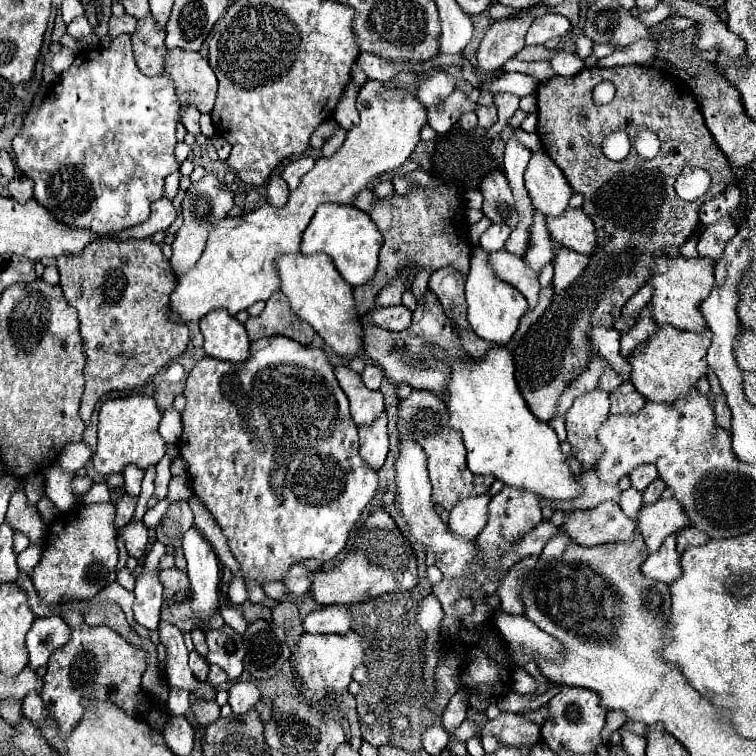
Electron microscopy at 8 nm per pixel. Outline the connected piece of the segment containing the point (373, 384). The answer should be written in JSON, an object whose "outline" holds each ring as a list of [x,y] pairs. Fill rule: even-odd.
{"outline":[[[368,364],[362,372],[362,380],[364,380],[366,388],[370,388],[370,390],[378,390],[382,378],[384,378],[384,374],[382,374],[380,366],[376,366],[376,364]]]}

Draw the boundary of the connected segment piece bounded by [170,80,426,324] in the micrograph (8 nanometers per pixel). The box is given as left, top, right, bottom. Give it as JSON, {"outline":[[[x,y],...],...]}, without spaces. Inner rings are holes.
{"outline":[[[366,80],[358,92],[356,106],[360,124],[348,130],[342,148],[334,156],[316,160],[300,186],[290,192],[286,206],[274,208],[264,204],[254,212],[224,218],[214,226],[200,260],[186,274],[178,276],[176,290],[170,294],[172,312],[178,314],[182,322],[198,322],[214,308],[224,308],[236,316],[236,312],[248,310],[254,302],[268,300],[280,288],[274,260],[284,254],[300,252],[302,232],[310,224],[316,208],[324,202],[352,204],[378,176],[394,172],[406,162],[420,140],[420,128],[426,124],[426,108],[416,96],[406,88],[392,88],[378,80]]]}

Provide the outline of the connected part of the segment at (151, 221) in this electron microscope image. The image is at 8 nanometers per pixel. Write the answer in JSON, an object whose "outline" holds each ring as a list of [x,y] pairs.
{"outline":[[[160,198],[156,202],[152,202],[150,206],[150,218],[146,222],[142,222],[140,226],[122,230],[120,234],[114,234],[118,240],[126,240],[126,238],[148,238],[160,230],[166,230],[172,222],[176,220],[176,210],[172,206],[172,202],[168,198]]]}

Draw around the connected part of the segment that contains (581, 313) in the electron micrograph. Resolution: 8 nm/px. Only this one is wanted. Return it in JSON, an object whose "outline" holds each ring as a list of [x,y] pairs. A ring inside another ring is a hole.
{"outline":[[[592,66],[580,70],[576,76],[570,78],[554,76],[546,82],[540,82],[536,88],[536,98],[540,142],[550,158],[564,170],[564,176],[568,178],[574,192],[580,192],[584,196],[582,210],[592,218],[598,236],[596,250],[590,256],[590,264],[584,274],[566,292],[554,296],[552,304],[526,332],[520,346],[514,350],[518,388],[528,402],[532,414],[542,422],[548,422],[556,414],[556,402],[560,394],[570,386],[574,378],[578,378],[588,368],[590,356],[596,352],[596,348],[590,344],[588,330],[598,324],[612,328],[612,318],[620,314],[628,298],[638,292],[638,288],[644,286],[644,282],[650,278],[650,262],[658,256],[680,254],[680,246],[700,224],[698,210],[702,206],[702,200],[710,200],[716,194],[724,192],[728,184],[734,182],[734,172],[716,142],[712,140],[712,134],[702,120],[692,90],[686,86],[686,82],[682,82],[668,70],[656,66]],[[604,78],[610,78],[614,82],[616,96],[610,104],[598,106],[592,100],[592,88]],[[616,130],[626,130],[631,141],[630,154],[620,162],[612,162],[602,154],[604,138]],[[686,166],[704,168],[712,176],[710,192],[696,202],[684,202],[674,192],[674,182]]]}

